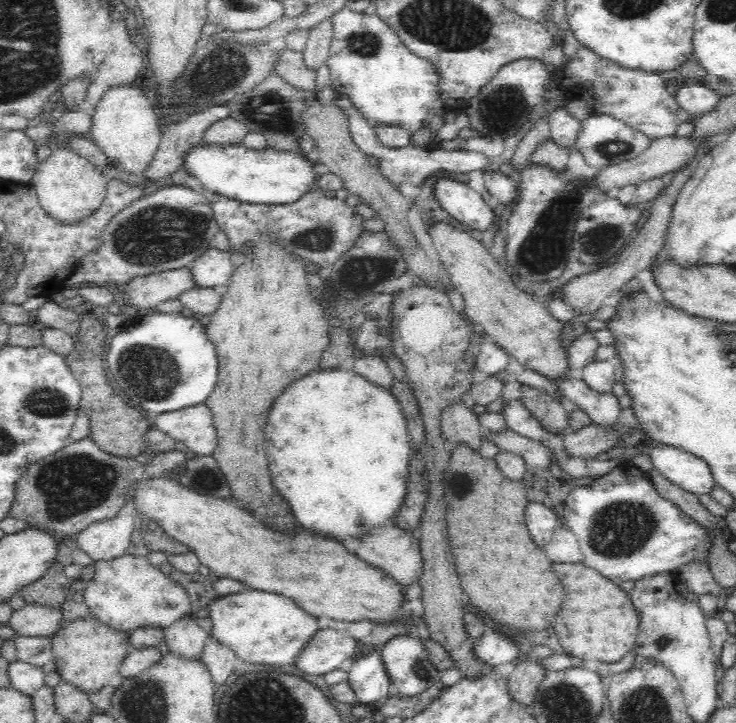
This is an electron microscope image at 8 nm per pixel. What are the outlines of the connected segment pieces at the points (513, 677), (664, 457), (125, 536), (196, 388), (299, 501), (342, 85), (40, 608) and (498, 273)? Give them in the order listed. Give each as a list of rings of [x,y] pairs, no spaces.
[[[536,660],[519,662],[507,678],[507,689],[510,697],[524,706],[534,702],[534,696],[547,669]]]
[[[669,445],[668,448],[650,448],[647,454],[662,476],[684,490],[697,495],[710,494],[717,485],[710,465],[694,454]]]
[[[125,509],[121,514],[105,521],[90,524],[77,536],[77,546],[93,560],[116,558],[128,552],[135,513]]]
[[[143,311],[134,317],[114,337],[108,338],[106,352],[108,368],[132,404],[150,416],[183,410],[204,403],[214,390],[219,374],[217,353],[207,336],[205,321],[183,313],[163,314]]]
[[[316,368],[310,374],[300,378],[294,384],[290,384],[276,400],[274,406],[270,408],[268,414],[268,424],[265,426],[265,454],[269,463],[270,479],[272,485],[278,489],[278,493],[282,495],[282,499],[288,500],[288,504],[292,506],[291,512],[294,513],[294,520],[312,533],[322,533],[330,535],[334,539],[340,539],[346,536],[349,539],[359,538],[366,532],[385,525],[392,520],[394,513],[402,504],[407,489],[407,478],[409,471],[409,462],[411,449],[409,446],[409,432],[406,417],[402,414],[400,403],[391,390],[385,390],[352,370],[344,370],[344,368],[336,369],[320,369]]]
[[[347,7],[340,8],[330,16],[332,21],[332,40],[327,58],[327,66],[330,72],[329,83],[333,90],[338,93],[347,94],[354,107],[372,124],[381,124],[403,128],[411,135],[421,128],[429,128],[431,139],[428,146],[438,149],[439,143],[443,140],[438,139],[438,131],[445,124],[446,108],[444,102],[440,100],[440,73],[438,67],[422,58],[414,55],[398,37],[398,33],[387,25],[376,13],[368,15],[365,12],[356,13]]]
[[[28,604],[13,611],[8,622],[18,636],[51,637],[60,625],[65,625],[62,607]]]
[[[432,222],[432,224],[427,227],[427,233],[430,235],[432,242],[440,255],[441,264],[449,273],[450,286],[456,289],[464,299],[465,312],[463,315],[471,322],[472,325],[479,328],[481,331],[483,331],[483,333],[488,334],[488,336],[494,338],[498,347],[502,348],[506,353],[508,353],[508,355],[513,356],[518,362],[520,362],[520,364],[522,364],[522,366],[531,368],[532,370],[538,372],[538,375],[540,374],[552,381],[556,381],[557,379],[560,381],[563,377],[574,375],[572,372],[570,372],[570,367],[568,367],[568,346],[564,347],[564,342],[566,342],[565,334],[563,334],[563,331],[565,330],[565,322],[560,322],[560,320],[557,320],[554,316],[552,316],[552,314],[550,314],[550,310],[548,310],[548,307],[544,304],[536,303],[532,299],[532,294],[530,292],[521,291],[520,288],[517,288],[510,273],[507,270],[502,269],[498,263],[494,262],[492,255],[486,251],[485,246],[479,240],[472,238],[470,234],[454,228],[453,225],[448,224],[447,222]]]

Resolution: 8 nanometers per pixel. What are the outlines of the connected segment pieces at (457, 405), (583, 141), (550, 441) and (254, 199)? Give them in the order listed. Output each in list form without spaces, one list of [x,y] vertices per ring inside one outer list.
[[[462,400],[450,403],[441,414],[441,434],[455,446],[466,443],[469,448],[478,451],[485,434],[478,416]]]
[[[593,112],[585,120],[580,121],[580,125],[574,149],[582,153],[584,164],[586,164],[587,169],[590,171],[594,171],[597,166],[608,166],[636,158],[651,143],[650,138],[646,134],[608,114]]]
[[[521,399],[511,400],[504,404],[502,415],[508,423],[508,429],[523,437],[538,440],[553,451],[556,461],[564,463],[566,453],[562,444],[564,433],[551,433],[540,425],[540,421],[523,405]]]
[[[205,142],[192,146],[184,158],[194,186],[208,195],[218,193],[244,203],[271,205],[296,202],[302,194],[312,191],[318,182],[315,163],[296,151],[277,151],[272,147],[254,150],[244,144],[216,146]]]

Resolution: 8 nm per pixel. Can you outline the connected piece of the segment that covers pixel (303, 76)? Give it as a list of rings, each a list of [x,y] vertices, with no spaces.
[[[284,49],[278,52],[280,60],[274,64],[274,71],[288,84],[302,89],[303,91],[314,92],[316,82],[316,70],[304,65],[302,51]]]

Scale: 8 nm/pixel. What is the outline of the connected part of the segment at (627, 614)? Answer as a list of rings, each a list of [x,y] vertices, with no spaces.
[[[554,563],[554,572],[558,580],[564,584],[564,602],[562,608],[554,620],[556,634],[560,638],[560,644],[564,646],[566,654],[584,660],[597,662],[618,662],[634,648],[636,634],[638,634],[639,618],[637,610],[628,600],[628,594],[618,588],[619,585],[610,582],[610,579],[602,576],[598,570],[586,566],[584,563]]]

